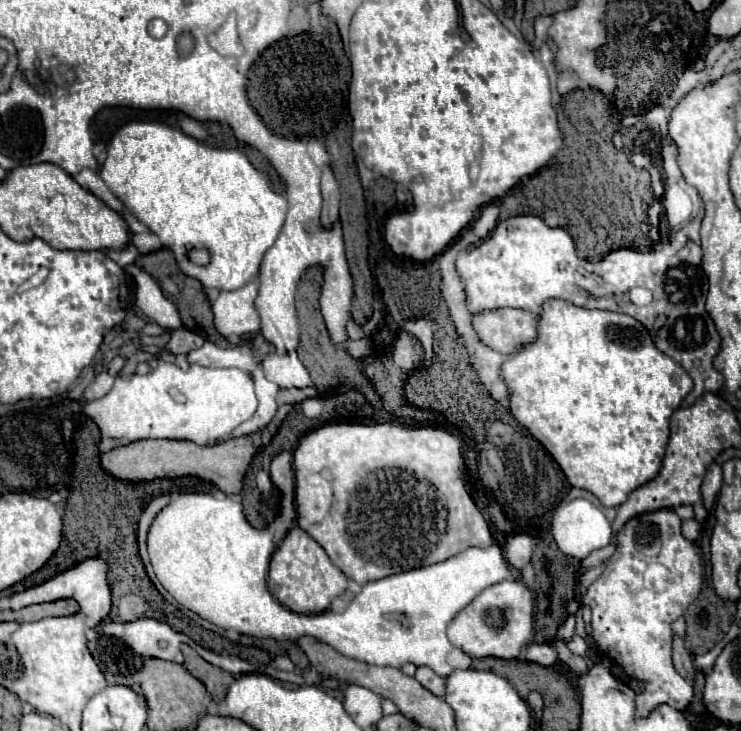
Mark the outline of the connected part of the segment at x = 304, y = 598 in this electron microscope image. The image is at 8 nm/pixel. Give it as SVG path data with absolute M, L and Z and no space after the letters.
M294 526L270 560L268 586L274 598L298 614L318 614L330 608L330 602L346 590L348 578L326 556L324 548L312 540L302 528Z

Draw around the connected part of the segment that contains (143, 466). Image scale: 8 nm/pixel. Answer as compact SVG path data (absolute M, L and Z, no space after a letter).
M248 434L240 438L230 438L226 442L214 446L198 446L188 440L136 440L128 446L114 448L102 454L102 466L106 472L120 480L142 482L142 480L156 480L156 478L180 478L180 476L198 476L206 482L216 484L226 494L240 494L242 480L252 456L260 450L262 440L258 434Z

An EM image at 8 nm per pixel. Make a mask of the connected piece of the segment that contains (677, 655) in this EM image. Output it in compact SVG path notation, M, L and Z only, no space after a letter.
M674 638L674 648L672 648L672 662L676 672L686 678L688 682L694 680L694 664L692 664L692 656L688 654L688 650L684 648L684 640L682 638Z

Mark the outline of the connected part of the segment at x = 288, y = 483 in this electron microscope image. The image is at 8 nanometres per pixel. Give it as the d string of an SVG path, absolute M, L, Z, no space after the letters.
M280 452L270 466L270 478L274 480L274 486L282 492L282 496L290 498L294 496L294 472L292 472L292 454Z

